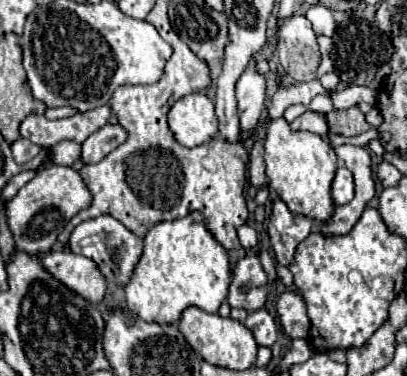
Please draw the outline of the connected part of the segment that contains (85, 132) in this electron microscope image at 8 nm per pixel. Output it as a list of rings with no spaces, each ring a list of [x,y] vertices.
[[[107,104],[87,113],[75,113],[73,117],[55,121],[49,121],[45,115],[27,115],[19,125],[19,133],[39,147],[53,147],[65,139],[83,143],[91,133],[106,125],[111,115]]]

